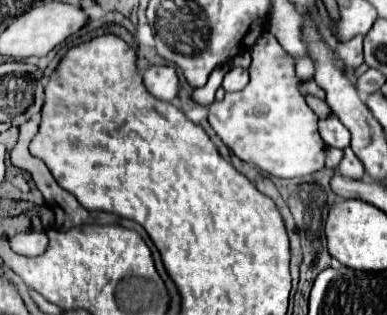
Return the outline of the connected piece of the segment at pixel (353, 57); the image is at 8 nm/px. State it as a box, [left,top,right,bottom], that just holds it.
[336,37,364,69]

